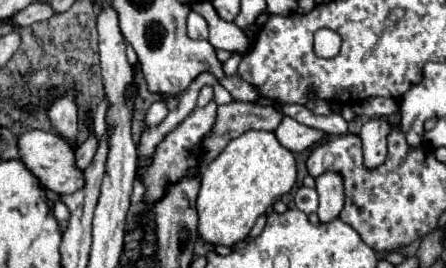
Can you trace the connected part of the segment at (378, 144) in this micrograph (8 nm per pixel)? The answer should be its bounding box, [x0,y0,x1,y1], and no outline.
[360,119,392,169]

